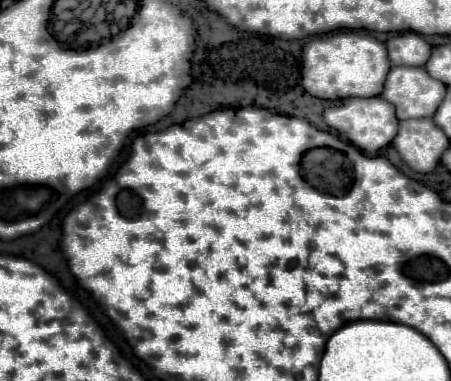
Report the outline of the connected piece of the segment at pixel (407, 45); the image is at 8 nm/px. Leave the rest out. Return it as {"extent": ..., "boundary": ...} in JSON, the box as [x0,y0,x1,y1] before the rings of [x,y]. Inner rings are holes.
{"extent":[386,33,432,67],"boundary":[[[404,33],[386,41],[386,49],[392,65],[422,67],[432,55],[432,45],[426,43],[418,33]]]}

